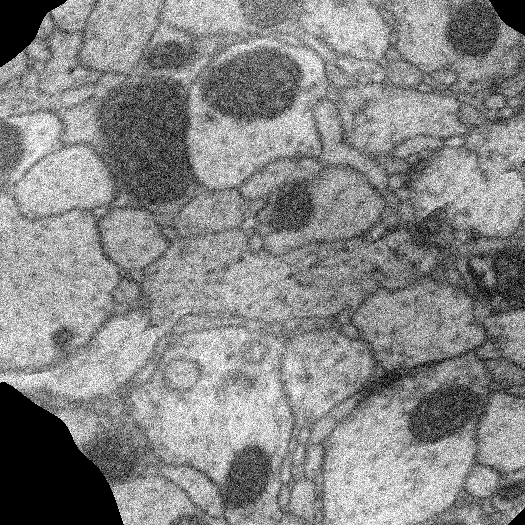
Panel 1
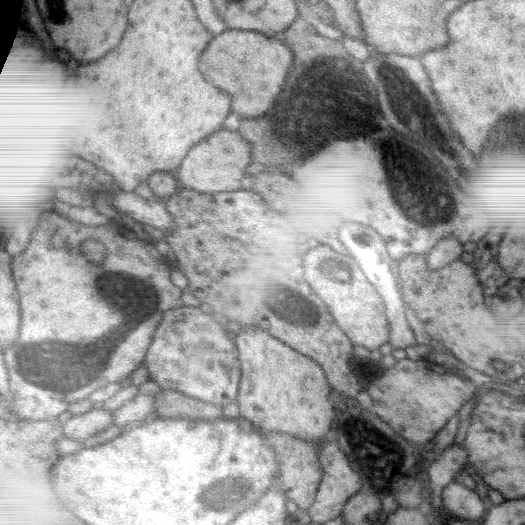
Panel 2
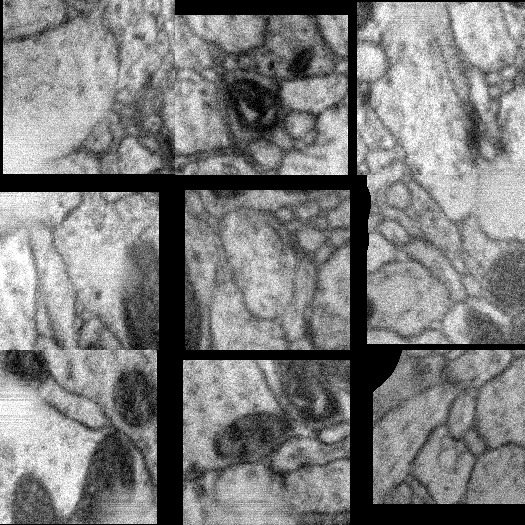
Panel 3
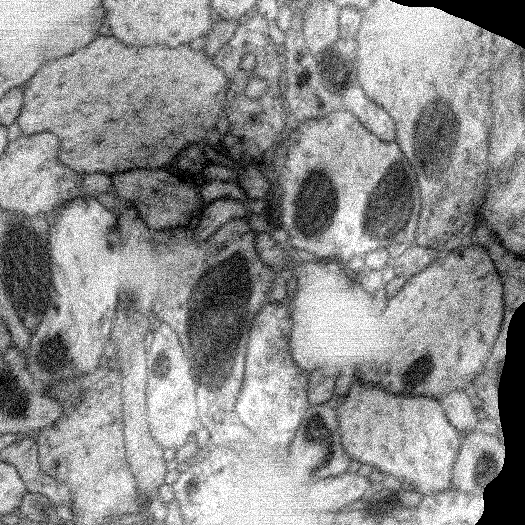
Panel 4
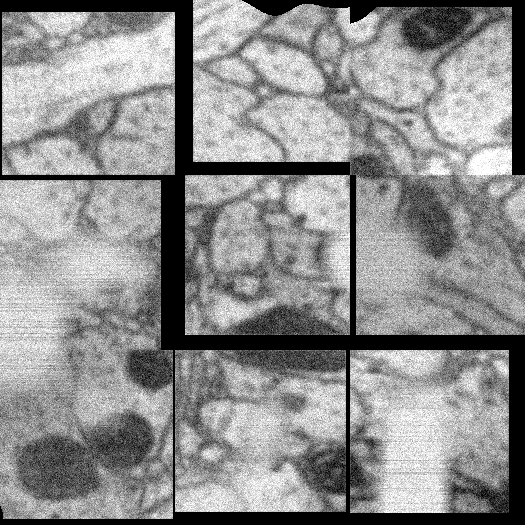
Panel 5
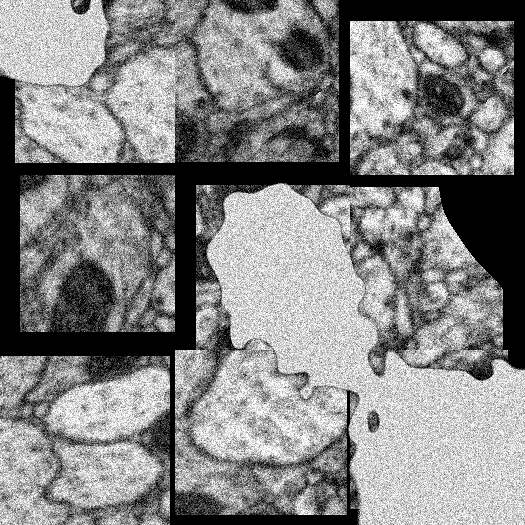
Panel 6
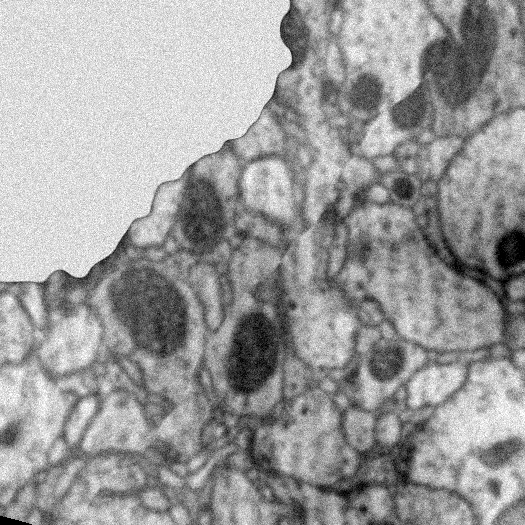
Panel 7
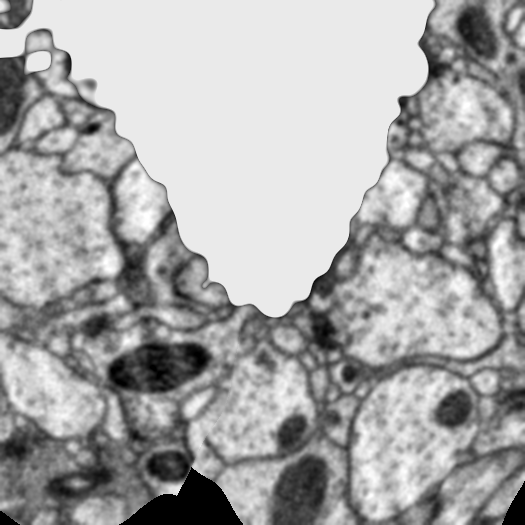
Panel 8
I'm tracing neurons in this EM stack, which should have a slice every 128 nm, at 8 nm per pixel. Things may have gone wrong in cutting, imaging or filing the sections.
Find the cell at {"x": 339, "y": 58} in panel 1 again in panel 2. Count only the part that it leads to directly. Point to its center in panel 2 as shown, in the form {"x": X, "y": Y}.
{"x": 485, "y": 261}

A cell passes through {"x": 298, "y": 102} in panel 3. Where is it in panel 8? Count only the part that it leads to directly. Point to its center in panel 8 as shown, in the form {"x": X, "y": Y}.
{"x": 510, "y": 261}

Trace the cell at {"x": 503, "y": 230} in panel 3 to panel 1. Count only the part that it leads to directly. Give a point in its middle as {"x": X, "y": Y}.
{"x": 71, "y": 178}

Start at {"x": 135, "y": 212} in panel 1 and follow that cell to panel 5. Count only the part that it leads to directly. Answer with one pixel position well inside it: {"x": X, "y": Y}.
{"x": 240, "y": 243}

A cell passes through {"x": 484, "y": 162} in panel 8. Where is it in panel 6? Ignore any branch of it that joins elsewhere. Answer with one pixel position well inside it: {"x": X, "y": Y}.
{"x": 489, "y": 116}

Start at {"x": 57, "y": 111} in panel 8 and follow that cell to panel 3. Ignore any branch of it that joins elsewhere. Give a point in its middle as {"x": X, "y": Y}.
{"x": 442, "y": 463}

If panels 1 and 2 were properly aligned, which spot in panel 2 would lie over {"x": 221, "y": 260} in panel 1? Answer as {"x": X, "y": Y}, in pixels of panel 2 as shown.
{"x": 254, "y": 235}

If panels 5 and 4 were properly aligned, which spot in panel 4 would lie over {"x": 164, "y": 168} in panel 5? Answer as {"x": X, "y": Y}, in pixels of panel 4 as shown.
{"x": 113, "y": 99}

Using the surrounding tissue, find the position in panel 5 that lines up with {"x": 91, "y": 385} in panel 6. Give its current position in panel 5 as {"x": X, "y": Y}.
{"x": 316, "y": 225}

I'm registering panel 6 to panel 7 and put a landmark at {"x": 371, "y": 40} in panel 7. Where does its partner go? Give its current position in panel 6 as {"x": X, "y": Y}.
{"x": 259, "y": 67}

